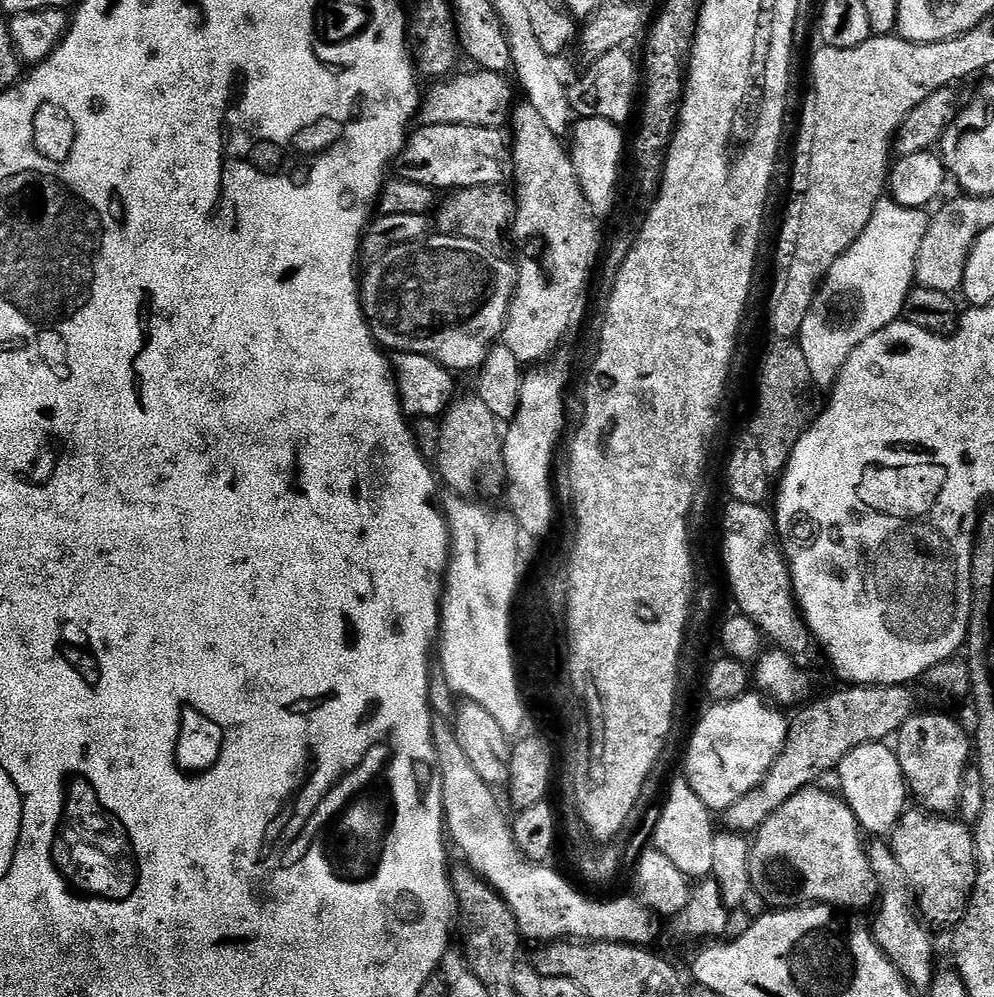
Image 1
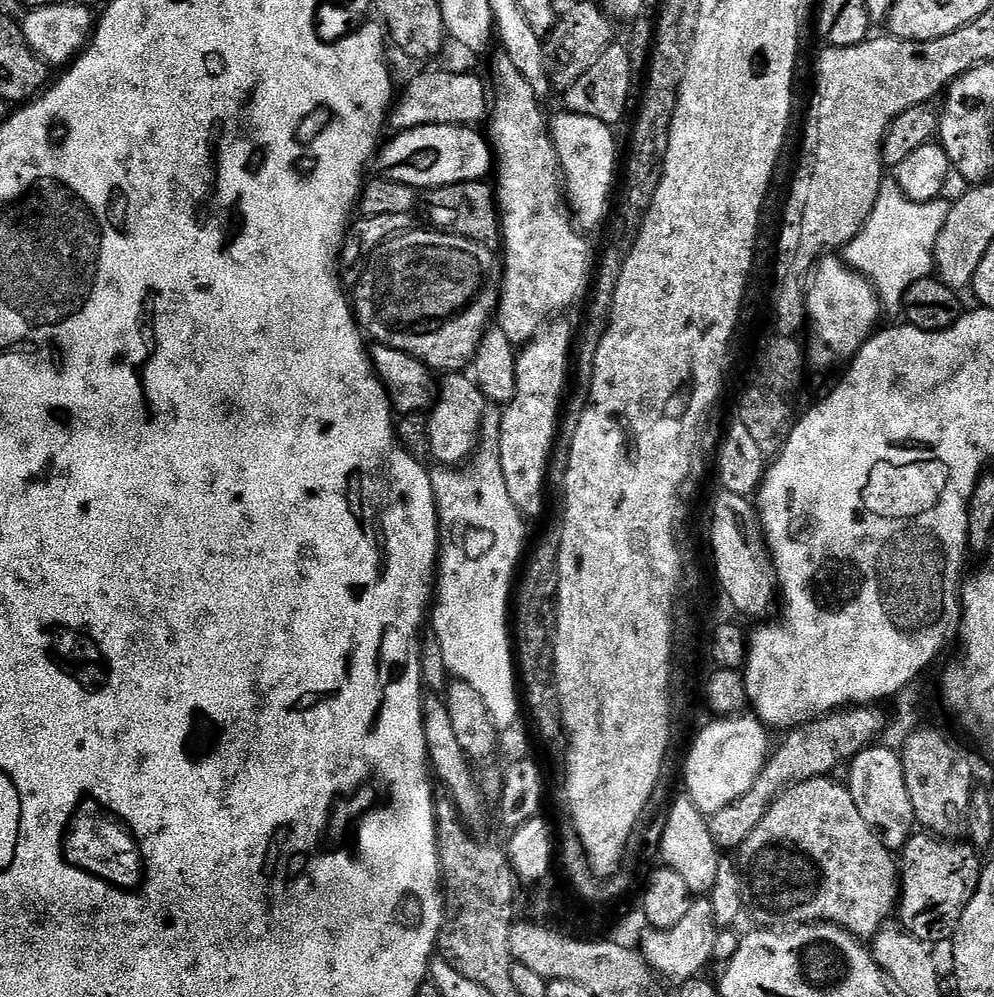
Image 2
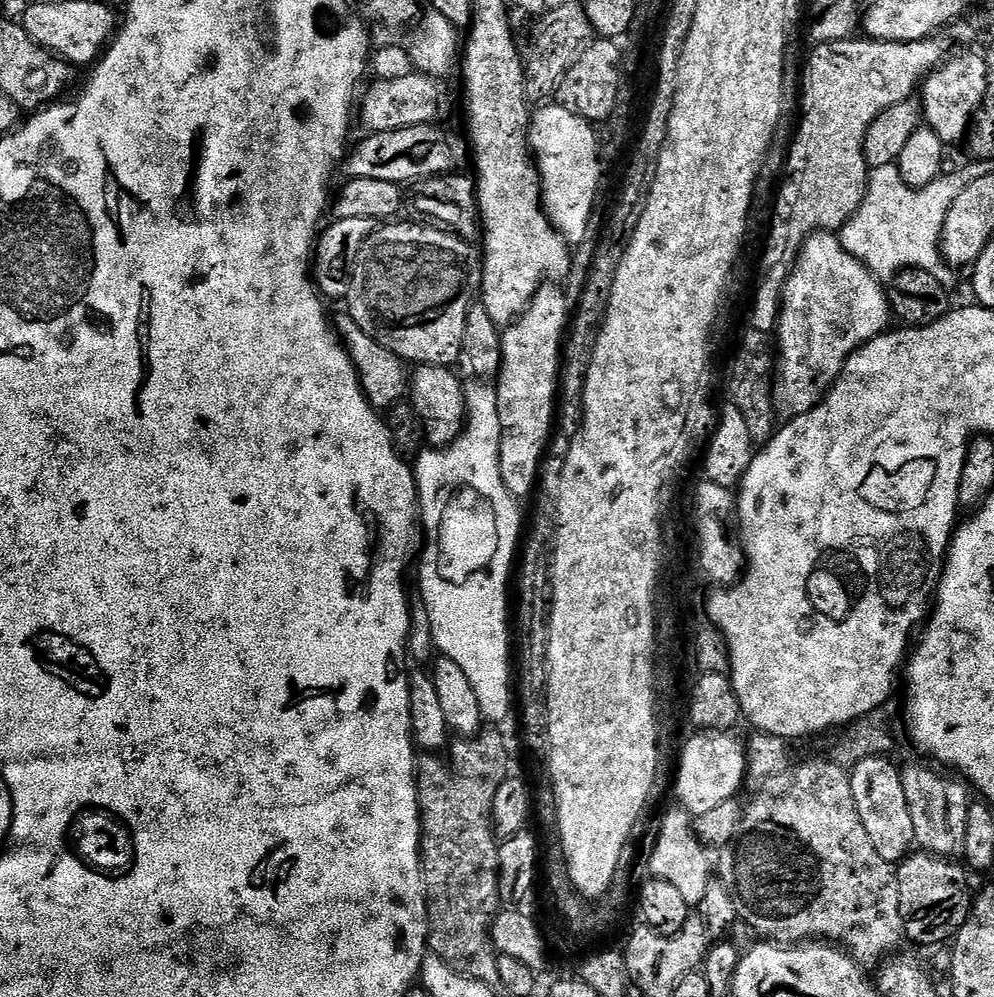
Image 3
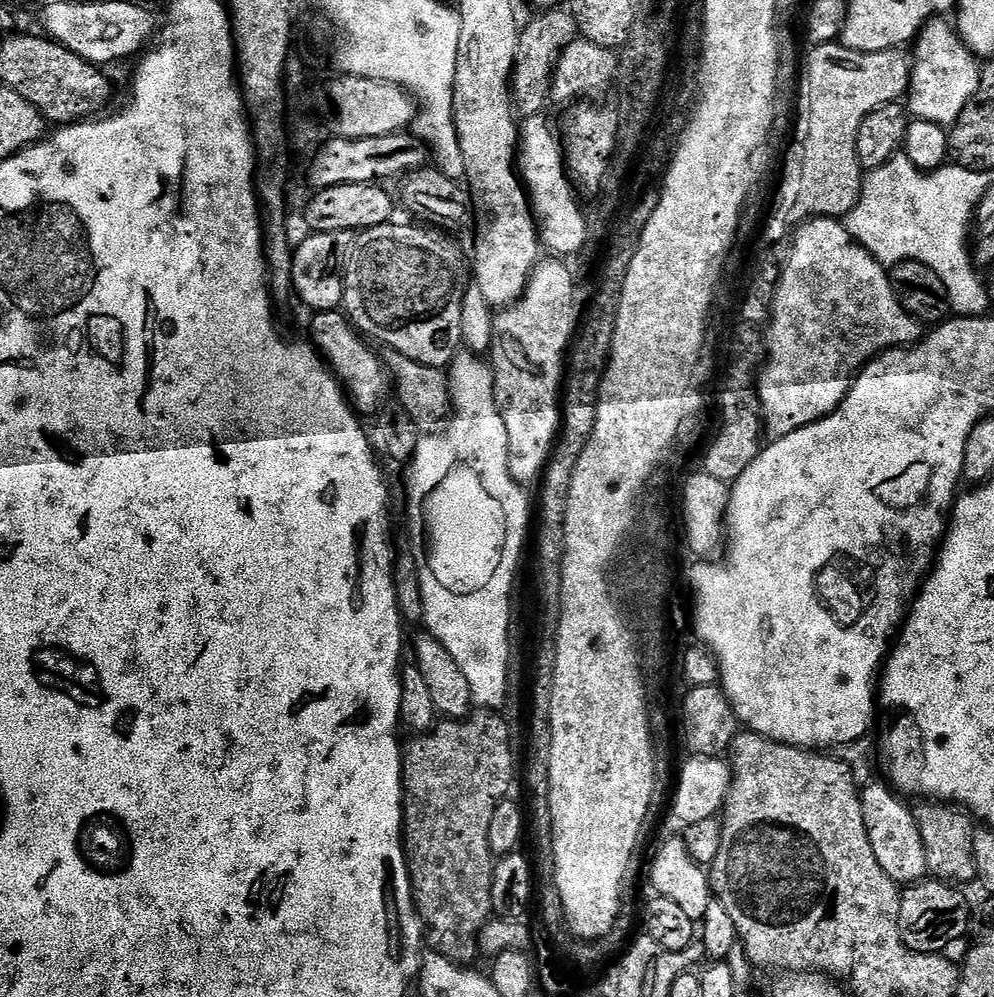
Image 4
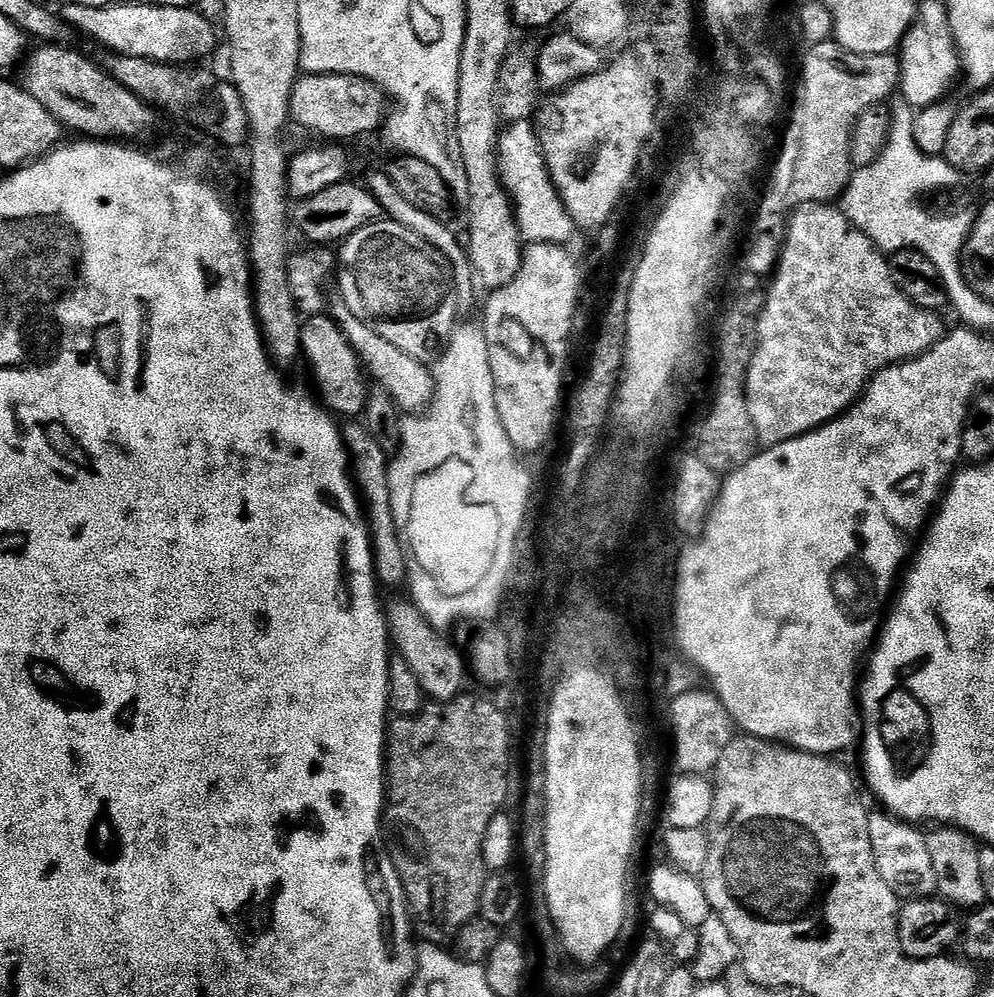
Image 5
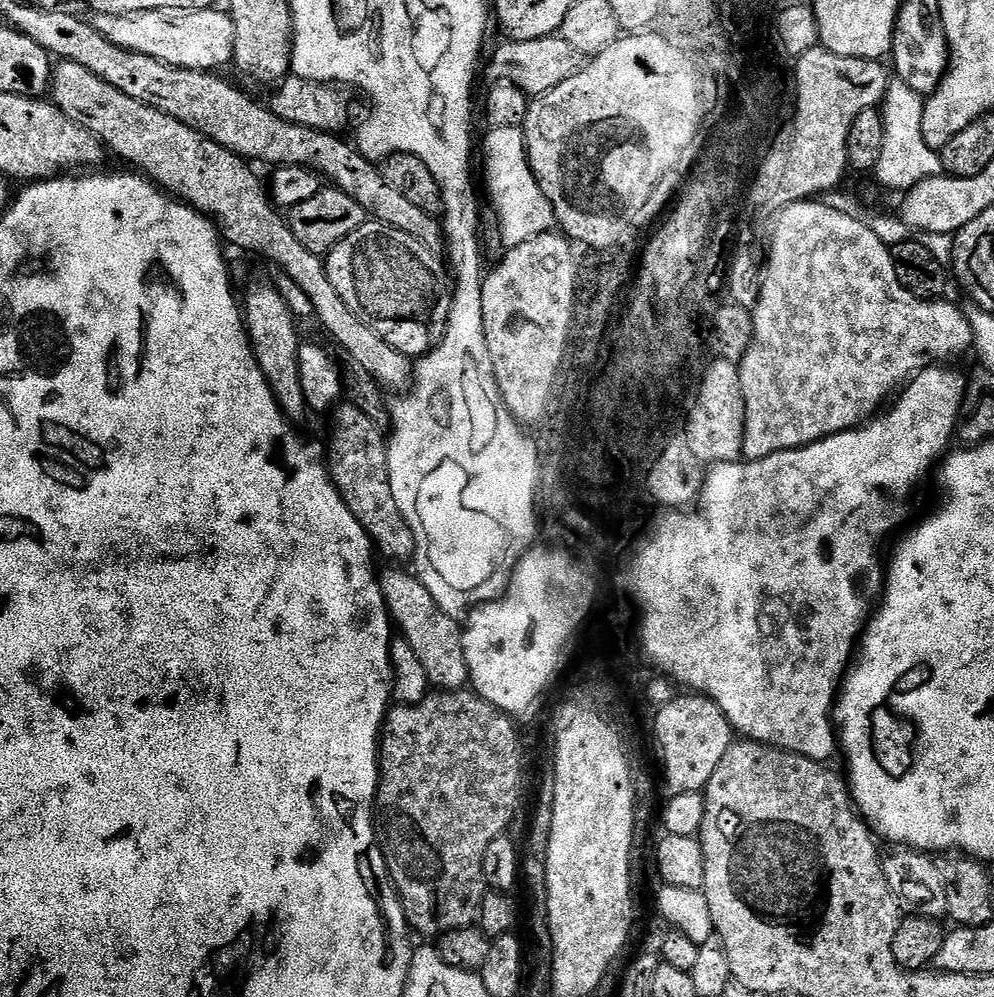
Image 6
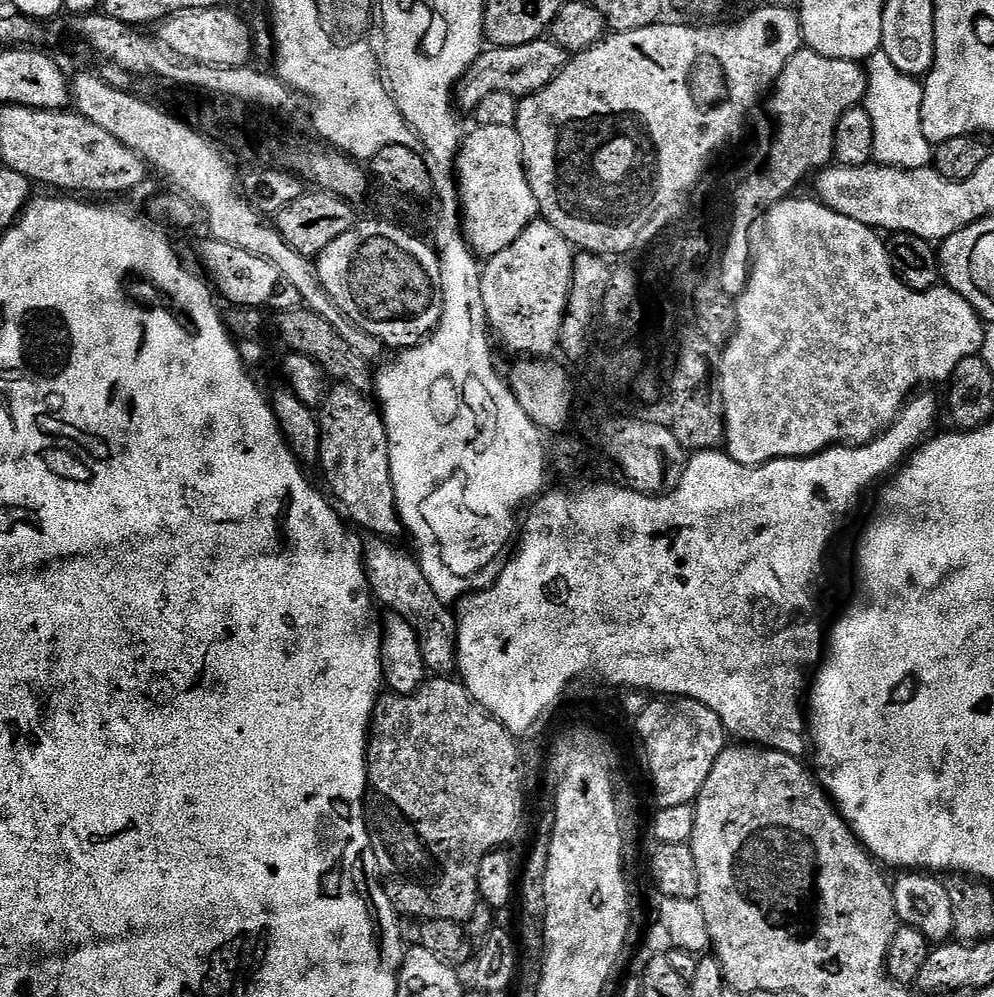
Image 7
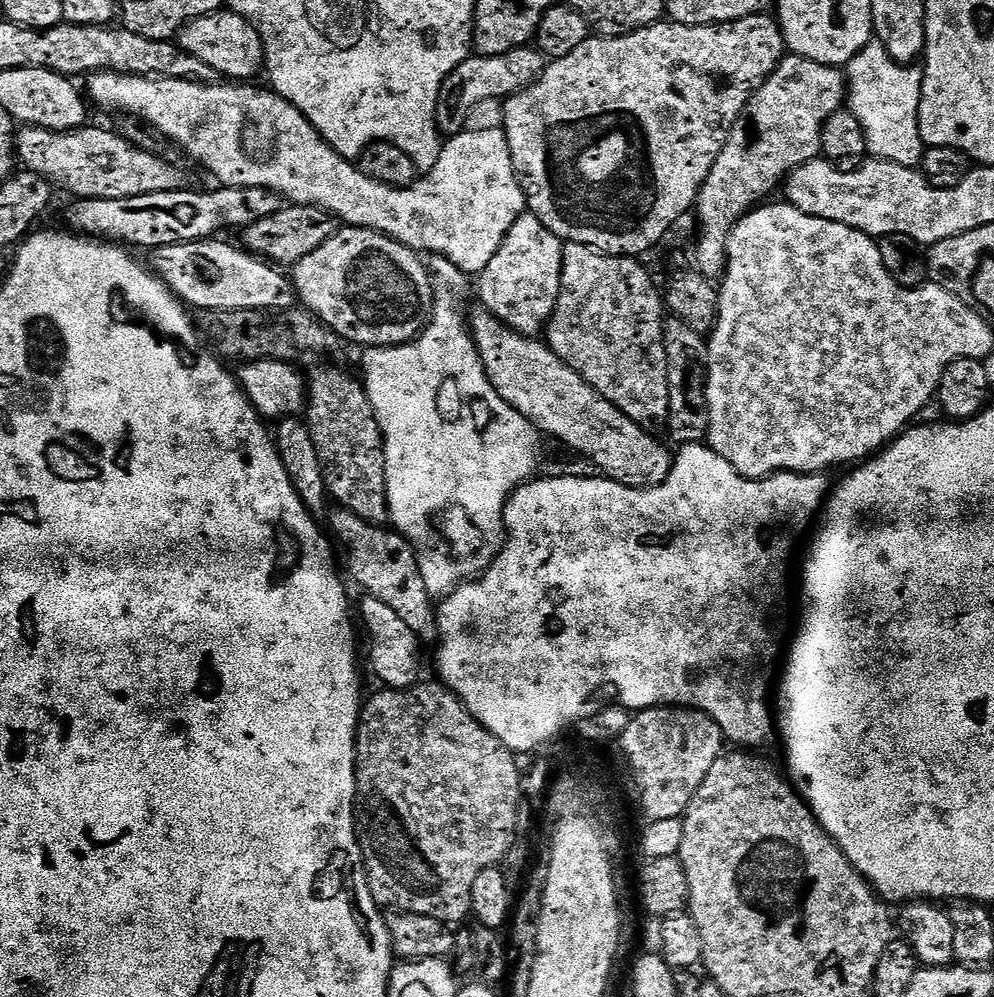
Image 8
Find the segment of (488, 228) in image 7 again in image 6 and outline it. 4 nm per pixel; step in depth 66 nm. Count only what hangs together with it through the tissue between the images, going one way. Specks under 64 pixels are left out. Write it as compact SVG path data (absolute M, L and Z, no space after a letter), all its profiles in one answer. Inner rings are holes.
M493 128L487 134L482 188L488 191L488 200L496 211L496 224L504 239L503 247L510 249L538 234L553 231L557 227L556 215L532 173L523 131L520 128Z

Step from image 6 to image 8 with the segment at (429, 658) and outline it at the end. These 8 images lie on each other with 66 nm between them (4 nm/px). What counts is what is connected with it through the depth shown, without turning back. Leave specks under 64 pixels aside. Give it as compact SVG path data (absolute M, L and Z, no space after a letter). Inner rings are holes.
M336 510L333 514L332 532L335 543L339 547L341 544L348 555L348 568L353 578L365 588L363 591L367 595L386 602L386 606L396 611L402 617L402 622L406 622L406 626L410 626L417 636L427 638L431 632L433 635L437 631L438 612L433 596L426 590L422 570L416 561L416 549L399 532L385 530L358 518L358 514L343 510Z

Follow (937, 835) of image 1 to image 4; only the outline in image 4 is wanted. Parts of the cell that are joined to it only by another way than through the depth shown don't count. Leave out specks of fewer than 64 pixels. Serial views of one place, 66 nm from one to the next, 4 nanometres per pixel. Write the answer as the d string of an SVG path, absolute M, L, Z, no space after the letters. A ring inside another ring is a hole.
M925 878L903 889L900 898L902 942L912 952L940 954L968 932L968 900L951 883Z

